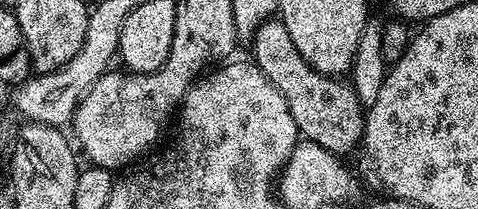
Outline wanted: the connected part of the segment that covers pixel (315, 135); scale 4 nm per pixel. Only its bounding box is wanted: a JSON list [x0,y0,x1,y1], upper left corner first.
[250,18,366,154]

